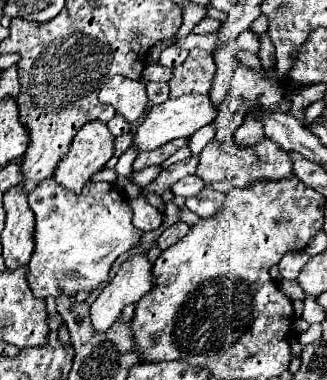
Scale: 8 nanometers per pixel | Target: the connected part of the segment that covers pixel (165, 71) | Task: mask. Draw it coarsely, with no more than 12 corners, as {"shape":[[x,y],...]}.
{"shape":[[145,64],[141,80],[169,82],[171,68]]}

